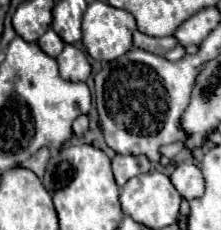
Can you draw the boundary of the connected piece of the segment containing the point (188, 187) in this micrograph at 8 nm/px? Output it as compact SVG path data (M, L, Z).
M180 162L172 172L170 180L180 196L184 196L186 200L194 200L204 194L204 176L200 168L192 162Z

